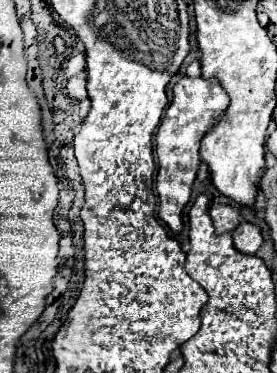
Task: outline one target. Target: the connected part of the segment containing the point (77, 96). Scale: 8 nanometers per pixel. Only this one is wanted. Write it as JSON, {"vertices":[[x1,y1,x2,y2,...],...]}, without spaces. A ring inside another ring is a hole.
{"vertices":[[81,72,77,76,73,76,67,84,67,90,69,90,69,96,71,100,77,100,77,102,83,102,87,100,87,88,85,88,85,82,87,82,87,74]]}

